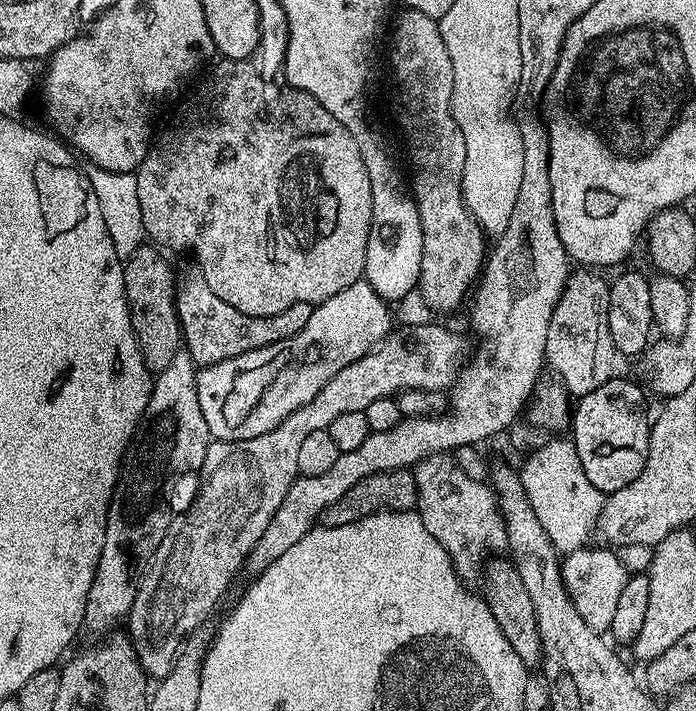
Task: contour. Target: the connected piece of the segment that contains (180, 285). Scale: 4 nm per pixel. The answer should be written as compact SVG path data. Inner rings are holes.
M188 262L184 269L175 273L176 278L176 313L180 319L180 335L183 351L198 366L217 364L226 358L238 358L238 354L246 354L250 350L258 350L262 346L270 346L274 342L282 342L306 322L310 322L313 305L306 302L294 302L282 314L269 316L251 316L242 314L242 310L234 310L206 286L204 275L195 262Z

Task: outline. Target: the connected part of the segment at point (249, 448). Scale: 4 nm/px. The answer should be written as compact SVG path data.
M429 322L420 327L409 327L408 348L404 340L397 334L389 335L380 341L372 351L367 352L358 362L350 362L306 406L294 410L274 430L262 434L258 438L245 440L213 439L206 450L204 465L198 469L200 489L192 500L192 505L173 519L168 525L166 534L146 565L146 571L136 586L136 597L126 617L126 635L131 640L136 657L149 677L159 678L170 674L176 656L184 647L185 640L201 627L200 624L216 608L216 603L224 596L224 591L232 584L236 571L245 567L252 555L252 547L260 541L266 526L270 526L270 518L274 518L274 510L282 506L282 498L286 498L286 490L298 478L298 453L302 441L314 430L328 430L330 422L341 414L364 412L370 402L378 402L378 398L395 397L406 390L430 390L444 392L451 389L457 376L462 371L464 356L464 340L456 332L443 328L437 322Z

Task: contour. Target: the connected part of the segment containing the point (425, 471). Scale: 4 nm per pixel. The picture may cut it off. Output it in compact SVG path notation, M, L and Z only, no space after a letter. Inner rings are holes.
M448 454L426 458L416 464L414 471L415 511L422 518L422 526L426 526L432 537L447 550L461 581L469 582L475 576L477 579L489 557L508 548L504 516L491 483L470 477Z

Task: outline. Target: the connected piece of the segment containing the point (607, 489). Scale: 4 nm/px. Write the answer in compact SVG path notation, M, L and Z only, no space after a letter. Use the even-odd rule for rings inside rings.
M613 378L598 386L598 390L579 397L570 422L570 439L578 450L578 458L582 458L586 478L600 492L611 494L622 490L622 486L630 486L642 474L650 447L650 416L644 413L643 390L632 380Z

